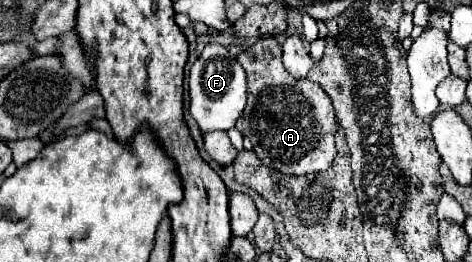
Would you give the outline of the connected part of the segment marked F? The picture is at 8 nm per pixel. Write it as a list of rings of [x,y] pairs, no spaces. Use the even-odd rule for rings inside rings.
[[[209,43],[189,71],[189,97],[191,97],[189,113],[203,133],[211,133],[217,129],[229,131],[235,127],[247,101],[245,85],[247,85],[245,71],[237,63],[237,59],[231,57],[227,49],[221,47],[219,43]]]

